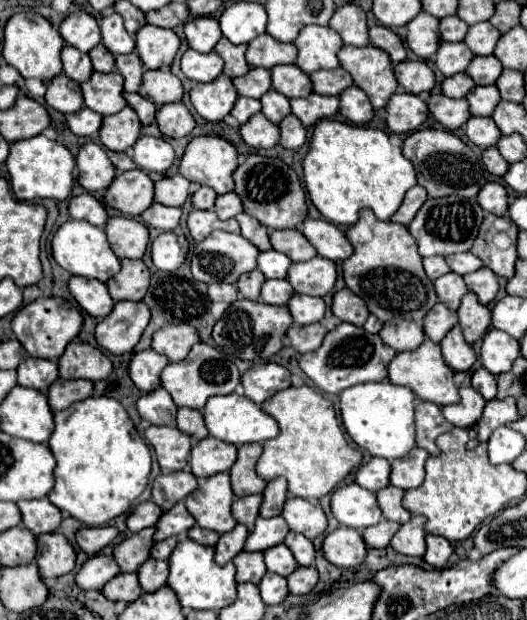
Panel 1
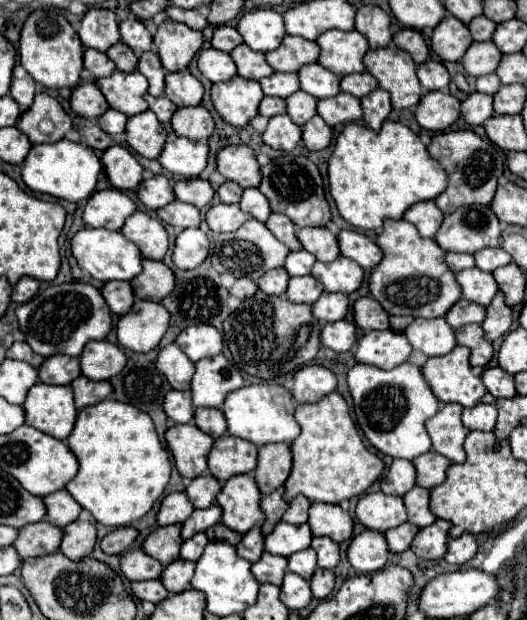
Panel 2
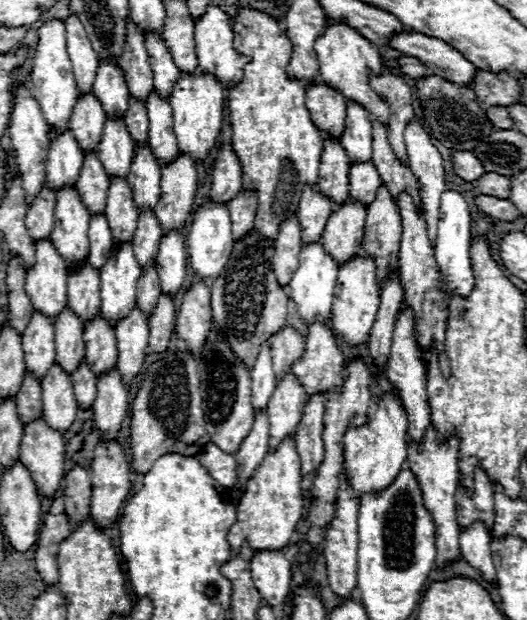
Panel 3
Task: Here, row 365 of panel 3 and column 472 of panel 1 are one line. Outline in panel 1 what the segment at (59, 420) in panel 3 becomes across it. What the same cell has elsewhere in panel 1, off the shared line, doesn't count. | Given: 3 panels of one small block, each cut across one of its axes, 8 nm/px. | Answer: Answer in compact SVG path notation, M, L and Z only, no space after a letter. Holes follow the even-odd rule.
M440 42L434 64L444 76L452 76L452 74L464 72L472 58L474 58L474 54L470 52L470 48L464 42L456 42L456 44L454 42Z

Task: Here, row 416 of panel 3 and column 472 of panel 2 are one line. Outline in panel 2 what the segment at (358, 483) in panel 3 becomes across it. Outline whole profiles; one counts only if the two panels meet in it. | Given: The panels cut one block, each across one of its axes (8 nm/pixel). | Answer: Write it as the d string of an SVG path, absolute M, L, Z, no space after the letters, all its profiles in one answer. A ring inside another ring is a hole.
M456 346L446 356L428 358L422 372L434 396L440 402L458 402L462 406L476 406L486 394L482 378L474 376L468 364L470 350Z

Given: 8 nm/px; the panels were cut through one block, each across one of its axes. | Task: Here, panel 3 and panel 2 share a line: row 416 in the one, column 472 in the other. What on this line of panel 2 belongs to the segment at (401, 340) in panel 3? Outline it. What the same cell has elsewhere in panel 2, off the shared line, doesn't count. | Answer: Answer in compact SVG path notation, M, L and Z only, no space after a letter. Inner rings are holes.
M476 404L472 408L464 408L462 422L470 430L494 430L496 424L496 406L492 404Z

